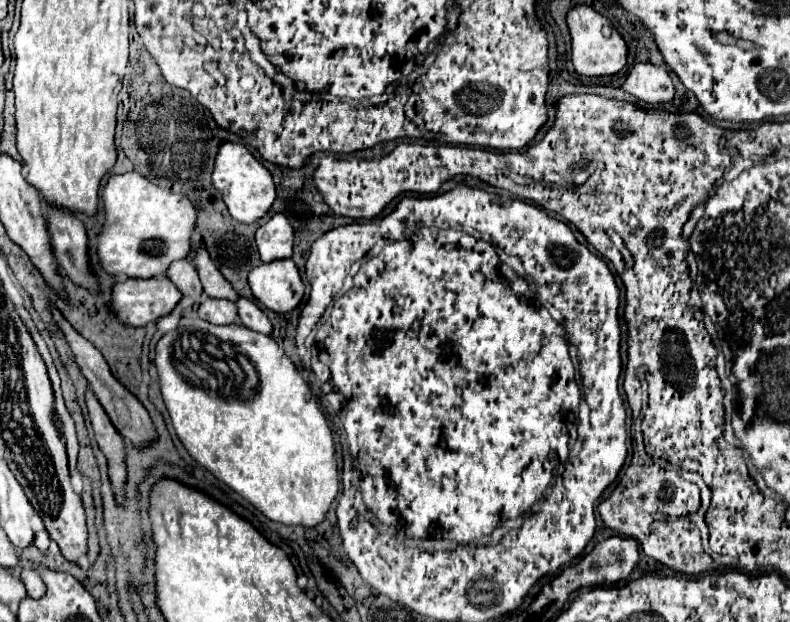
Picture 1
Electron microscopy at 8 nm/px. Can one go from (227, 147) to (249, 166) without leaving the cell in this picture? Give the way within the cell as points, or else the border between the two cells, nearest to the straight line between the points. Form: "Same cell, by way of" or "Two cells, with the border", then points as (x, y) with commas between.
Same cell, by way of (243, 168)

